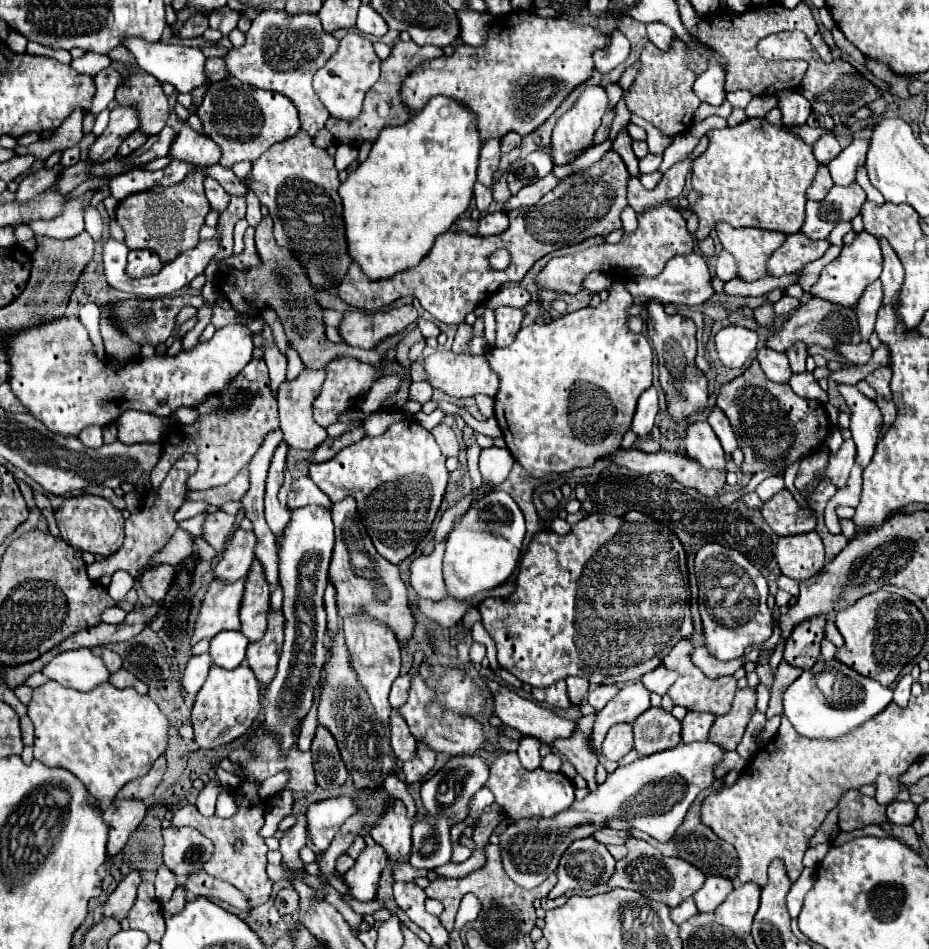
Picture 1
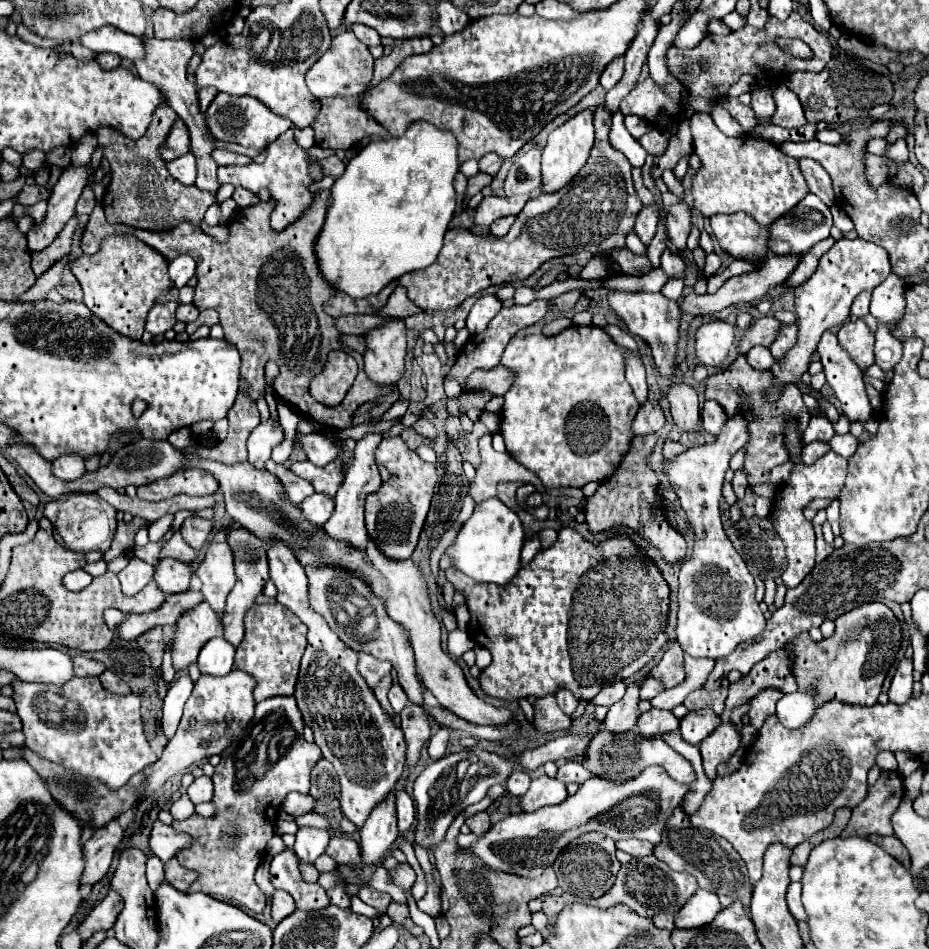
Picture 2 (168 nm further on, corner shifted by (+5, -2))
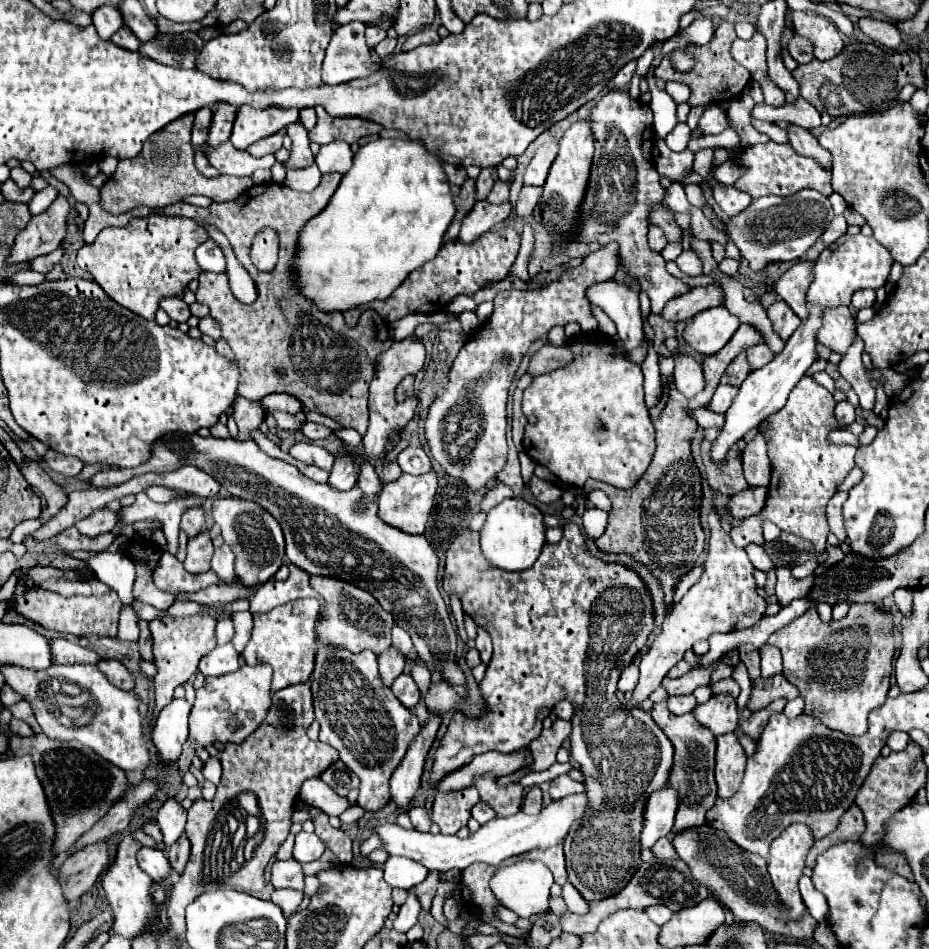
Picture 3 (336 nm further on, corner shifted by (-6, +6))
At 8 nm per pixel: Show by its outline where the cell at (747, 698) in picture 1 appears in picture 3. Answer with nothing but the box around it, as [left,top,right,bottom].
[715,733,745,799]

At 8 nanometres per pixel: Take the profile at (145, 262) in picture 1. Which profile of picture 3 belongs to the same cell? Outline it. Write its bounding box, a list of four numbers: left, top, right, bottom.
[77,213,209,319]

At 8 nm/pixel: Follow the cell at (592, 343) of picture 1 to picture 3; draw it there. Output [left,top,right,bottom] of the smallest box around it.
[523,339,655,489]

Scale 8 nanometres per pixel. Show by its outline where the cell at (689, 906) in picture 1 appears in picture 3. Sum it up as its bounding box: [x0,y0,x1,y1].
[643,905,673,927]

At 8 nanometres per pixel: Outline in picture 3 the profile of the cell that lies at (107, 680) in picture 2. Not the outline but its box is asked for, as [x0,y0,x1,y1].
[97,659,133,691]

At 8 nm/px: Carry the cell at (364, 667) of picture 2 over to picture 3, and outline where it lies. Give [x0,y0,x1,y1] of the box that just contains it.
[391,625,413,655]

